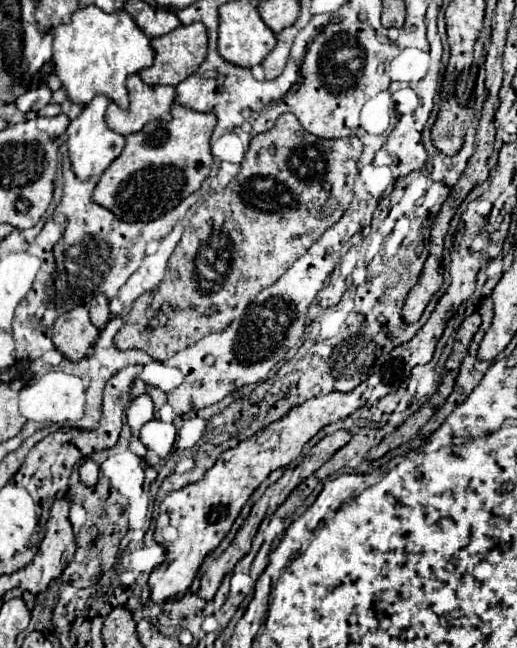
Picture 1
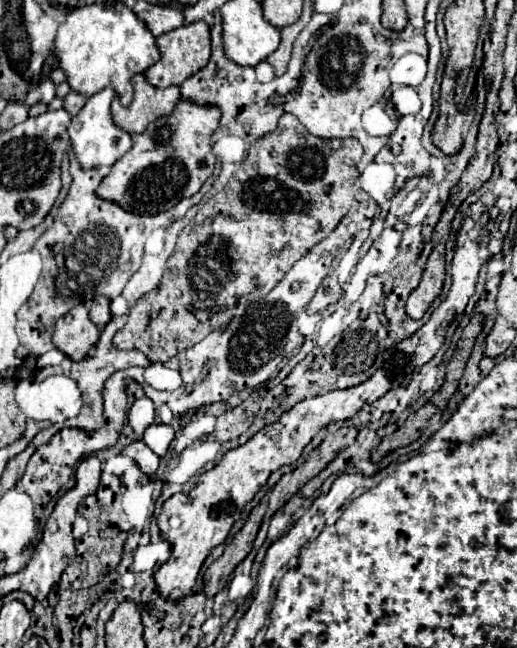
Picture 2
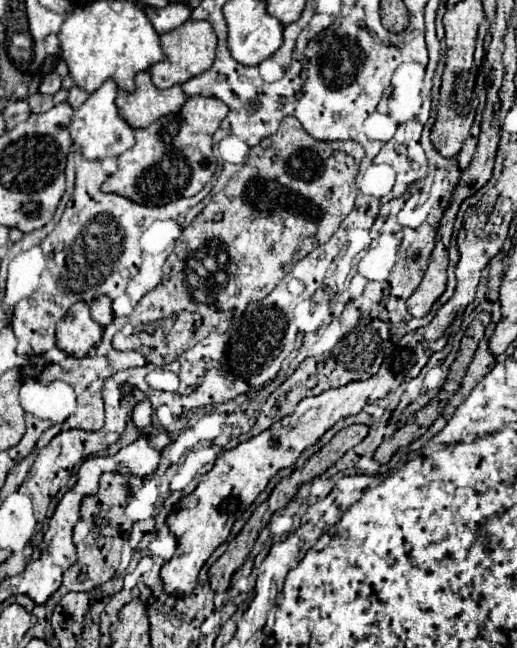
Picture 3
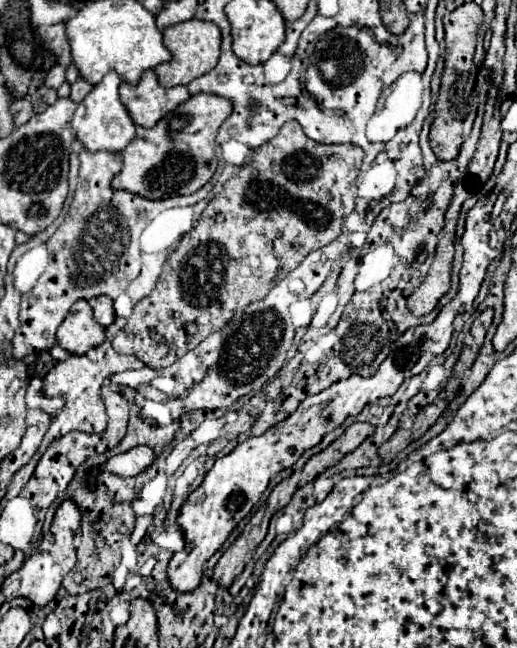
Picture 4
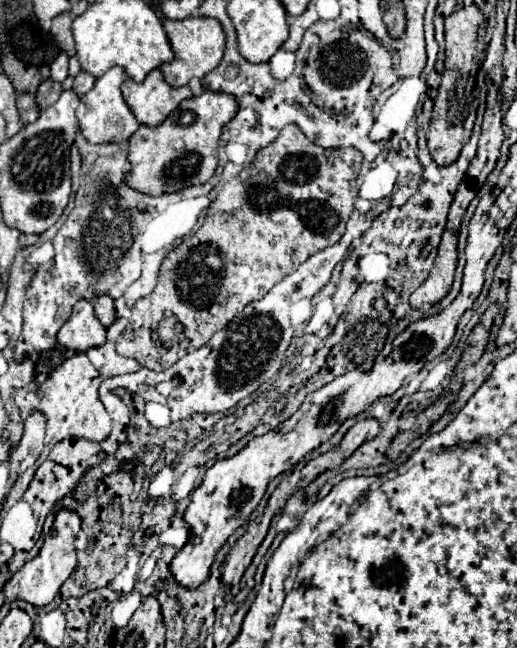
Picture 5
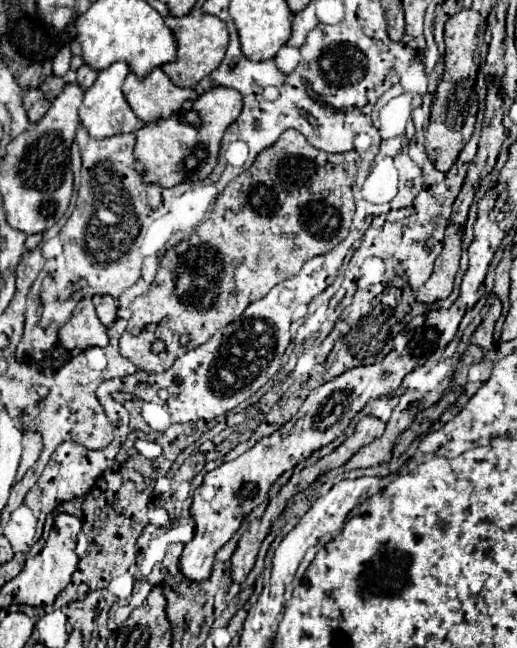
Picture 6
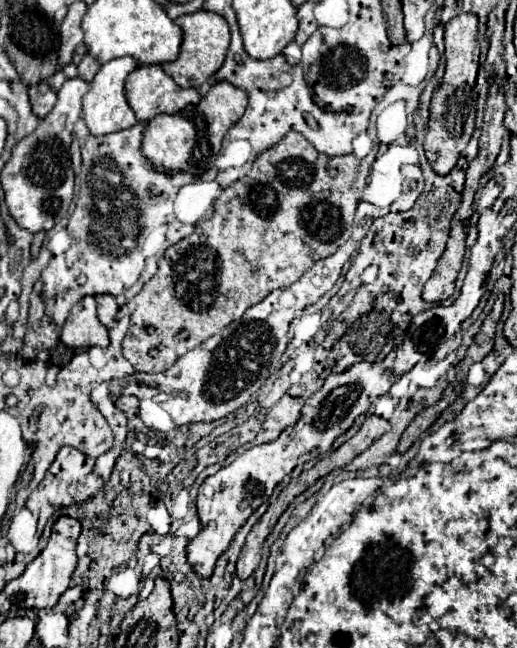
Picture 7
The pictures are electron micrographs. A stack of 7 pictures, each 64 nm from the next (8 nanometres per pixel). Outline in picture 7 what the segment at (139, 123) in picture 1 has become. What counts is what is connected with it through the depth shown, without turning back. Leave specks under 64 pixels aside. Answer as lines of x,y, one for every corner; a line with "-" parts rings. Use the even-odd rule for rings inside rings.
142,66
134,72
130,72
126,78
124,90
126,90
128,104
132,106
136,118
144,120
144,122
150,122
158,114
176,114
186,104
200,102
200,94
194,88
180,88
168,74
164,74
164,70
160,66

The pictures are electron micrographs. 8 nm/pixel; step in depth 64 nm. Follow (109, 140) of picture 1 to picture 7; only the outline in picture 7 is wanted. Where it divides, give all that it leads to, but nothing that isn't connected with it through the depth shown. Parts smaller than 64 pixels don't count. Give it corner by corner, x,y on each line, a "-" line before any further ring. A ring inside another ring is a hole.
130,56
116,58
116,60
110,60
108,64
100,66
96,78
90,84
88,94
84,96
84,104
82,104
82,118
86,120
90,134
96,134
96,136
112,134
116,130
126,130
128,126
134,126
138,122
124,96
124,80
134,68
136,68
136,62

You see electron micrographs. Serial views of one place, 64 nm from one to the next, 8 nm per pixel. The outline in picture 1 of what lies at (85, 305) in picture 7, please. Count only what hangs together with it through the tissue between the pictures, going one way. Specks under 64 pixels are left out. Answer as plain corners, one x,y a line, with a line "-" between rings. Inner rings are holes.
76,306
74,310
62,314
54,324
54,346
70,362
80,362
94,346
96,338
98,328
90,322
88,310
84,306

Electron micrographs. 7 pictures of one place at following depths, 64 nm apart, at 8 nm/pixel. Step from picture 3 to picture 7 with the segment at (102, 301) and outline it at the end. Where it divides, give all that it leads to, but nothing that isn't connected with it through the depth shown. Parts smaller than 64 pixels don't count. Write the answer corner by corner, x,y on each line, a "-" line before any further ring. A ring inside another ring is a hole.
102,294
102,296
96,296
96,302
98,302
98,318
100,318
100,322
106,328
112,328
116,324
116,318
118,318
116,298
110,296
110,294

